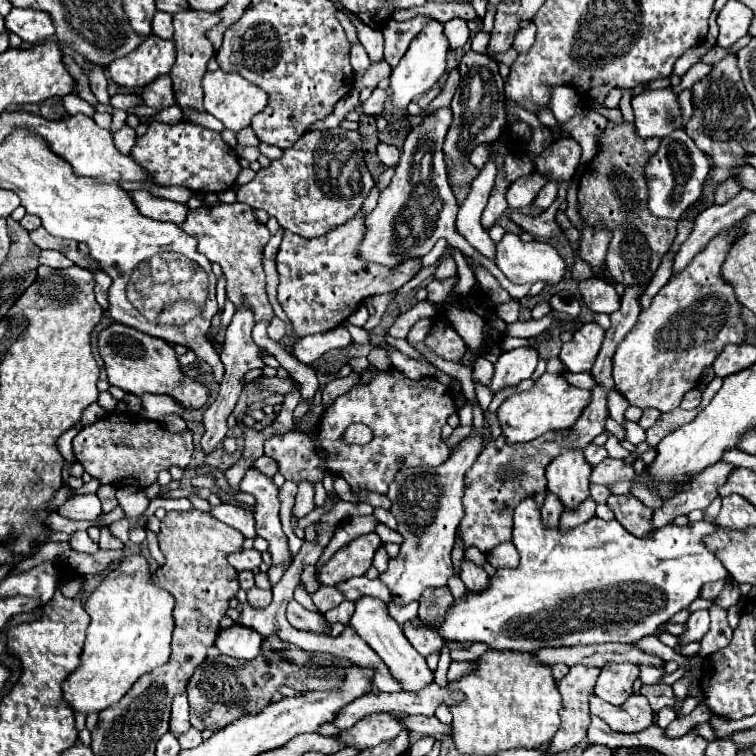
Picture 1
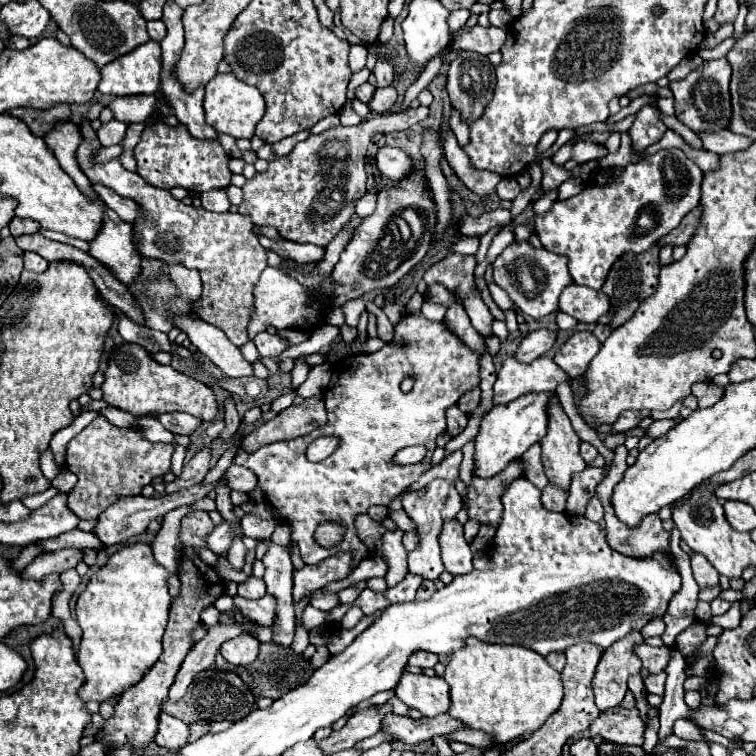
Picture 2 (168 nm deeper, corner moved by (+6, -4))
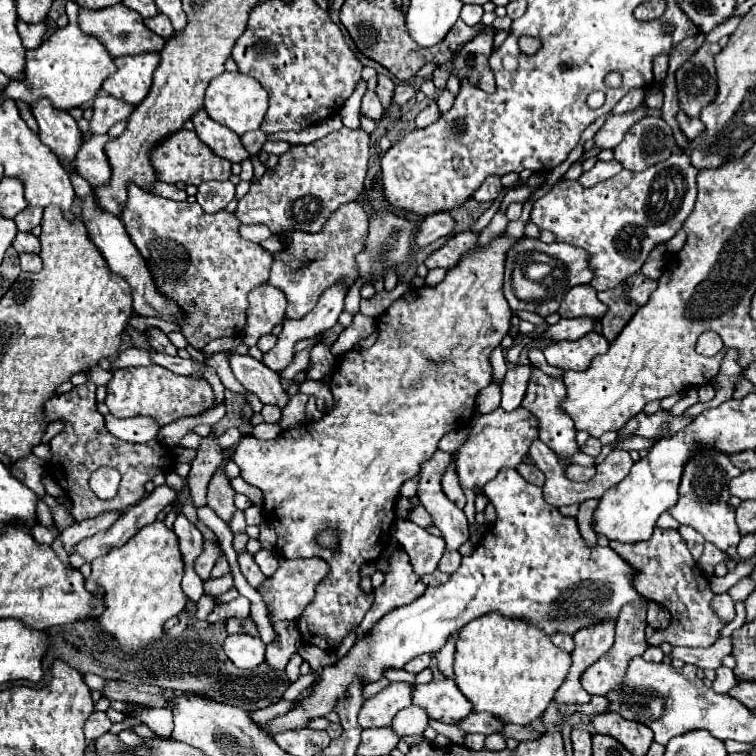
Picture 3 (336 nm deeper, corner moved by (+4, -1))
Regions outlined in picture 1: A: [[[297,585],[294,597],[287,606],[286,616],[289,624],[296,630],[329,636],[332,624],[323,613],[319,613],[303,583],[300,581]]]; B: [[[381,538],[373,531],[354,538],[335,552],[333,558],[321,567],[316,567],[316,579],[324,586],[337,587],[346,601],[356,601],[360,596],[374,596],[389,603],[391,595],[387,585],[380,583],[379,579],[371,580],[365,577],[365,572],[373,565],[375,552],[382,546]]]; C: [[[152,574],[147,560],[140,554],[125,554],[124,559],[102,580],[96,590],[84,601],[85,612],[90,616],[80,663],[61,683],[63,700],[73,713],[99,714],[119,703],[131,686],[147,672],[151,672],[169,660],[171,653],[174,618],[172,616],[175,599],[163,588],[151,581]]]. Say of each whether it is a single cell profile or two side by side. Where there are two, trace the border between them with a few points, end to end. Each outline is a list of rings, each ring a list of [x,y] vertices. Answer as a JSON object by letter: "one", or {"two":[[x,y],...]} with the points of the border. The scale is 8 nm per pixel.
{"A":{"two":[[293,599],[304,607],[318,612]]},"B":{"two":[[364,575],[354,576],[339,582],[336,586]]},"C":"one"}

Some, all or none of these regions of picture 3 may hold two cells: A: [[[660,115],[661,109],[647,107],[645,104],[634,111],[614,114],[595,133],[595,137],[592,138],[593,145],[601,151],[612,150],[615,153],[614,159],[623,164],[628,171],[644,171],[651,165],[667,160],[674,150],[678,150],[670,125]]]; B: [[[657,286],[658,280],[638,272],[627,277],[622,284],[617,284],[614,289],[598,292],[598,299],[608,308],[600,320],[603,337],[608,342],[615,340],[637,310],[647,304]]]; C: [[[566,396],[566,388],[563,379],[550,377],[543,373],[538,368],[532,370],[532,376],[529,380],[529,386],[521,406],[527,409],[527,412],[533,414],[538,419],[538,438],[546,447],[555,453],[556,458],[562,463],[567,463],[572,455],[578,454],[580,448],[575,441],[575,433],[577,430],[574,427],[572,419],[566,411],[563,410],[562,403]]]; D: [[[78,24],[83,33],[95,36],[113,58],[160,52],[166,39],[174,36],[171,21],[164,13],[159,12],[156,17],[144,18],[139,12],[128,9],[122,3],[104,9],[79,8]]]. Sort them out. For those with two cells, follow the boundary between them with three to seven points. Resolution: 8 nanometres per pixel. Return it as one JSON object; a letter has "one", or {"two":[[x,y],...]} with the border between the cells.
{"A":{"two":[[659,117],[648,115],[637,120],[611,149]]},"B":"one","C":"one","D":{"two":[[144,18],[144,24],[165,39]]}}

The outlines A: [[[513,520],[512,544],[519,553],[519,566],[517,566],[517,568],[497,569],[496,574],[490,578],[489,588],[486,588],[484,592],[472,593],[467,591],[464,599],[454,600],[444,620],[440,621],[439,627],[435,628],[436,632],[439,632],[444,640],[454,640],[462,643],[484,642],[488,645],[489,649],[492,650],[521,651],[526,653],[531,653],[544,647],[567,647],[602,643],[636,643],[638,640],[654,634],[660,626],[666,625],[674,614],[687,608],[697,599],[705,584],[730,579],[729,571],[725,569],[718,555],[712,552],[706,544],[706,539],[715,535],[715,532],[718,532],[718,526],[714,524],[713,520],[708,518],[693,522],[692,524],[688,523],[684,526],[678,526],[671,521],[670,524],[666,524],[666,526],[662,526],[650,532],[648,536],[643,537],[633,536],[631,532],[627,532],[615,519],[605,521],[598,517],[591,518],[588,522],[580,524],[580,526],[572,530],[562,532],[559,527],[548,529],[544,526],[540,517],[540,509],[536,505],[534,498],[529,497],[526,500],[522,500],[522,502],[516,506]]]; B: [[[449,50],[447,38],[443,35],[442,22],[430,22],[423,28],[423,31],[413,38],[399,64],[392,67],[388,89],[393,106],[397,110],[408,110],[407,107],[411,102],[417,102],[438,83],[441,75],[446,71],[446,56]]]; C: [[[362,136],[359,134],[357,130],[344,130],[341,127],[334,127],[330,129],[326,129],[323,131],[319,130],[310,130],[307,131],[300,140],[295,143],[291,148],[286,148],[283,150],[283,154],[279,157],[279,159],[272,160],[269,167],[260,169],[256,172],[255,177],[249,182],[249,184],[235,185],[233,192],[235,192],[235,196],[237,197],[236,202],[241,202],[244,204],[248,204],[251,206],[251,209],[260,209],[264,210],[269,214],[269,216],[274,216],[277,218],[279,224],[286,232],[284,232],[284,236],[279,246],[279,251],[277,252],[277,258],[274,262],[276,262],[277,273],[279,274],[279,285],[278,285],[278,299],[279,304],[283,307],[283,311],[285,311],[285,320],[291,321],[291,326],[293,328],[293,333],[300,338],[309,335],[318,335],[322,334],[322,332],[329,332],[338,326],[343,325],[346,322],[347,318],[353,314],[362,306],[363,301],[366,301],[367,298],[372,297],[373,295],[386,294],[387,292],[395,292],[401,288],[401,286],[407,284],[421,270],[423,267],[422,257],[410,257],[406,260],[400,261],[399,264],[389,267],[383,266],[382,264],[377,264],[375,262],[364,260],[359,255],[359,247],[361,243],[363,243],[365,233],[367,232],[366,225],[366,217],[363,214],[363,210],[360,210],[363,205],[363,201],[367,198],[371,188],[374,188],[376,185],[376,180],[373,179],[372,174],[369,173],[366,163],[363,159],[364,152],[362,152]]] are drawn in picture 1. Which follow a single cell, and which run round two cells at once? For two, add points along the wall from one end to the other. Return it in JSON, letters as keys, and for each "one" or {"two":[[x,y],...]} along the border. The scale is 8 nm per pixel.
{"A":"one","B":"one","C":{"two":[[360,211],[357,211],[339,225],[335,225],[314,237],[304,237],[286,231]]}}

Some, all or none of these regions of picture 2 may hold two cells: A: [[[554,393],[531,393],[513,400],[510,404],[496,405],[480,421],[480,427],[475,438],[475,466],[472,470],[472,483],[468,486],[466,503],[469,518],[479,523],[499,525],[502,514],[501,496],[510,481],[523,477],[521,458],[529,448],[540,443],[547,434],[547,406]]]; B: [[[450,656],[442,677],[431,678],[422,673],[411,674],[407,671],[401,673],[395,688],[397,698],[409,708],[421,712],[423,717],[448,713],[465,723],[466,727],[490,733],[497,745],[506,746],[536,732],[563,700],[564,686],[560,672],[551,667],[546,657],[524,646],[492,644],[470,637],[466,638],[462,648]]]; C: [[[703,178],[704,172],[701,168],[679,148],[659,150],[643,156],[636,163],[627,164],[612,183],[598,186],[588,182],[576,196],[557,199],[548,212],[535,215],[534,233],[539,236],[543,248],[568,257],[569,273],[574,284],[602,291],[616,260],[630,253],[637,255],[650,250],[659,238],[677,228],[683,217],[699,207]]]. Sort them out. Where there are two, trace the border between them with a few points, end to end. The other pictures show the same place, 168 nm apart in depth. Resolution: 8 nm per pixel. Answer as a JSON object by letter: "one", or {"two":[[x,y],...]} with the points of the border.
{"A":{"two":[[517,459],[511,461],[490,477],[472,476]]},"B":{"two":[[442,677],[449,687],[450,705],[447,710],[448,712]]},"C":"one"}

